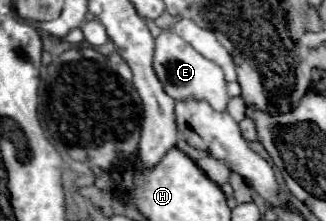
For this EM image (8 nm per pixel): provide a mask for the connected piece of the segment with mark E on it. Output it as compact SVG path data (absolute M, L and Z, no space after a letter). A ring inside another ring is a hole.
M166 30L156 38L156 52L154 52L154 70L158 78L162 80L166 92L174 100L188 100L188 98L198 98L210 102L214 110L224 112L228 104L228 94L226 94L226 80L224 72L218 64L210 62L202 54L198 54L188 42L184 42L178 34Z

